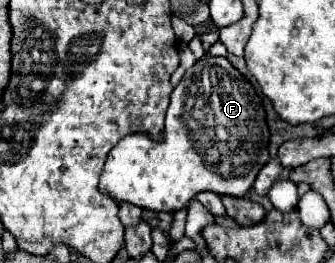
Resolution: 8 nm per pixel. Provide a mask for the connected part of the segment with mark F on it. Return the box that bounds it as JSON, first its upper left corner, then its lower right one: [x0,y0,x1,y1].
[101,54,269,212]

